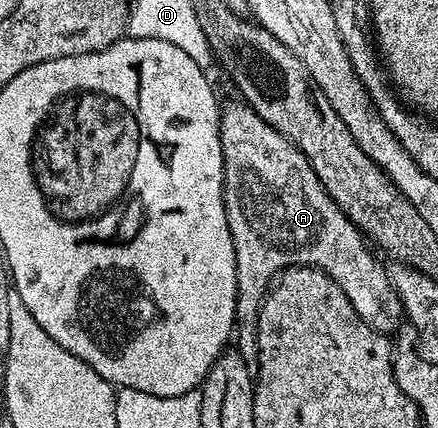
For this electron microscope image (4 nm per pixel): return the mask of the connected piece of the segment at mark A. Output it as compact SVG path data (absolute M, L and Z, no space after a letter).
M236 99L230 105L222 104L221 150L223 151L223 191L225 192L225 214L235 247L235 279L237 280L237 315L235 321L235 352L249 367L256 366L259 355L257 342L257 315L266 293L275 278L295 265L306 265L309 269L322 269L347 295L355 315L363 319L375 331L393 335L397 324L406 316L395 287L389 282L389 271L368 249L366 238L349 220L349 217L329 198L319 175L311 163L286 137L279 135L244 100Z

